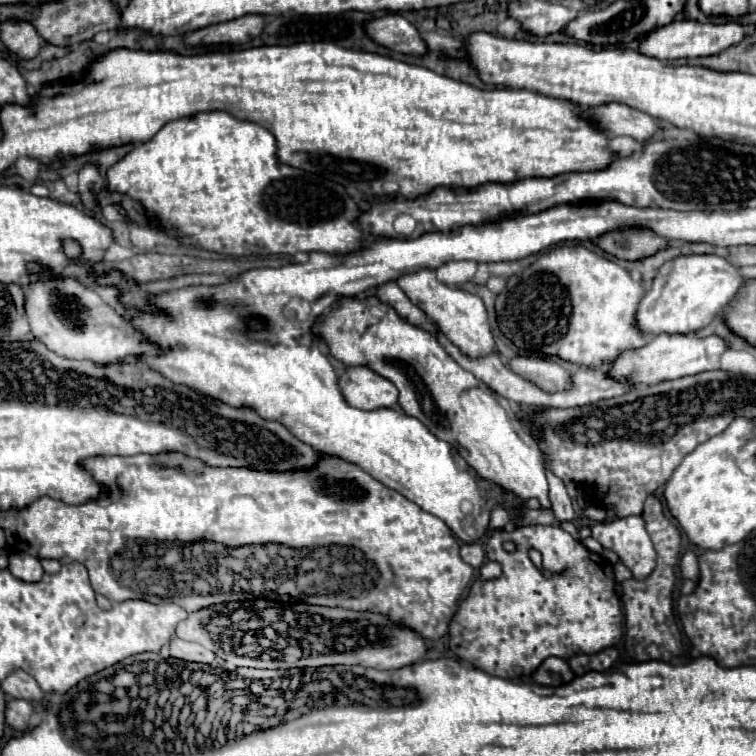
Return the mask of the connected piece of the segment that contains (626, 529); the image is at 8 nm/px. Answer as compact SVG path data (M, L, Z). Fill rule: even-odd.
M588 506L582 510L582 514L592 522L592 538L596 538L604 548L610 548L612 552L616 552L620 556L620 562L626 564L636 580L647 578L656 566L656 551L653 543L646 532L646 524L642 520L642 516L626 516L626 518L618 518L618 522L602 522L600 520L600 508L596 506Z

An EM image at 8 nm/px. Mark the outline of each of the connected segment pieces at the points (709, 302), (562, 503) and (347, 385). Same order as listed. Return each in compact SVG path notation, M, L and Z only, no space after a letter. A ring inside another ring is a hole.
M680 256L666 262L638 304L636 324L642 334L698 332L736 296L744 278L720 256Z
M548 472L548 482L550 482L550 502L552 502L552 512L558 522L572 522L574 520L574 510L570 496L566 494L566 486L562 480L558 480L552 472Z
M366 366L346 368L338 378L338 388L342 388L342 396L350 406L362 410L392 408L398 400L396 386Z

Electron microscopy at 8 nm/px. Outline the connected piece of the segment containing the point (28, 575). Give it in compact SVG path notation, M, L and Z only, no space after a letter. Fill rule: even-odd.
M14 552L10 554L10 572L24 580L24 582L38 582L44 574L42 570L42 564L36 556L30 556L28 552Z

